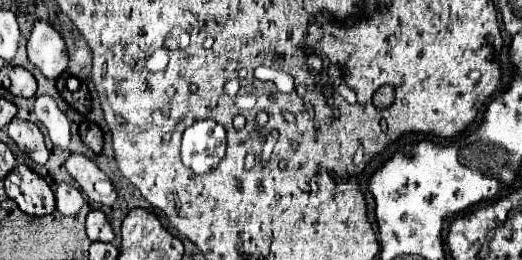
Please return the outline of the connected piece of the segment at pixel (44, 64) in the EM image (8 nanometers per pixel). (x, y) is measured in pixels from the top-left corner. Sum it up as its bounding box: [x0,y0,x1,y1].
[27,21,67,79]

